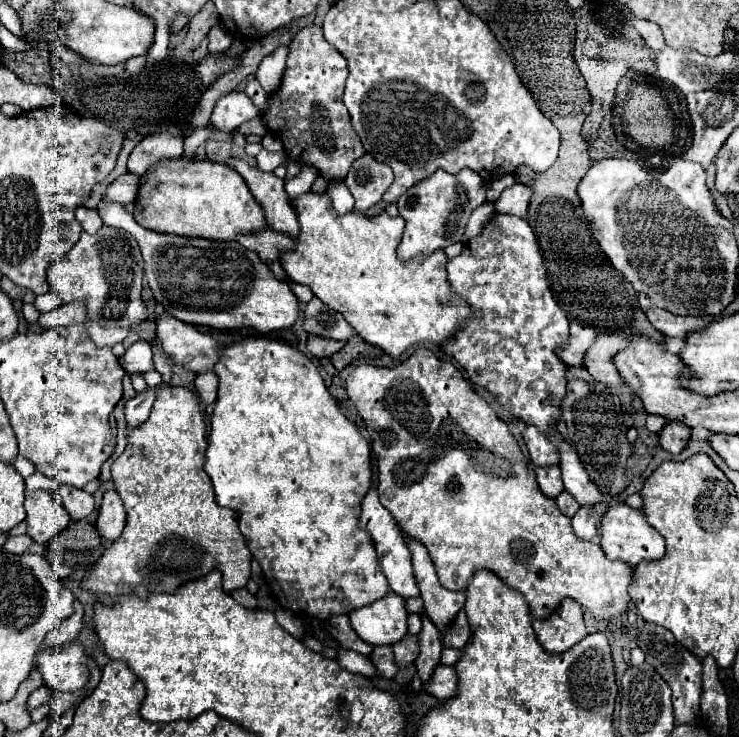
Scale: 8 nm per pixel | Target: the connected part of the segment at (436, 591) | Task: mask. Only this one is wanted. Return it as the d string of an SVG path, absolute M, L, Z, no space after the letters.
M407 535L405 541L413 555L413 569L415 569L417 585L421 589L421 599L425 603L425 613L439 627L439 631L445 631L445 627L449 627L455 615L463 609L465 593L445 589L437 579L427 549L421 543L413 543Z

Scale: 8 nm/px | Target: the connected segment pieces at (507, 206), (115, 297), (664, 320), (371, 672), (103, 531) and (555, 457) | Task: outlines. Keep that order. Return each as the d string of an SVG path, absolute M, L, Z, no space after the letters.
M515 183L513 187L509 187L501 193L501 197L495 201L495 209L497 209L497 213L525 217L531 195L533 195L531 187L527 187L523 183Z
M103 225L95 235L81 233L77 245L69 255L53 263L46 271L50 290L59 295L61 303L85 301L89 319L103 327L133 327L147 321L147 309L141 299L143 281L143 257L139 245L129 233Z
M639 293L637 297L639 297L639 307L647 315L647 319L665 337L681 337L683 339L689 331L705 327L707 321L715 319L715 317L709 317L709 315L705 315L705 317L679 317L679 315L673 315L665 309L659 309L657 305L653 305L645 293Z
M341 649L339 651L339 665L343 665L343 669L349 669L353 673L361 673L365 677L377 677L377 671L373 669L375 665L367 657L363 657L355 651Z
M105 491L95 527L97 527L99 535L107 541L115 541L121 535L121 531L125 527L125 509L123 509L123 503L121 503L117 491Z
M529 425L523 431L523 441L529 449L529 459L537 467L549 467L549 465L559 465L559 451L555 445L549 441L545 433L541 433L537 427Z

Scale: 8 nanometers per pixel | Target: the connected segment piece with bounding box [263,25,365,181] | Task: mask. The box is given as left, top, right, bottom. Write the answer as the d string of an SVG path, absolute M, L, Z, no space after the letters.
M303 27L289 43L283 83L269 95L269 109L263 115L267 131L283 141L287 157L301 165L313 163L327 181L345 179L353 161L365 153L341 101L347 75L347 61L325 41L321 27Z

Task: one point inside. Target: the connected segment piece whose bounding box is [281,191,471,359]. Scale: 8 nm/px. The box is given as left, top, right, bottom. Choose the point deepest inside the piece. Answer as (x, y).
(349, 261)

